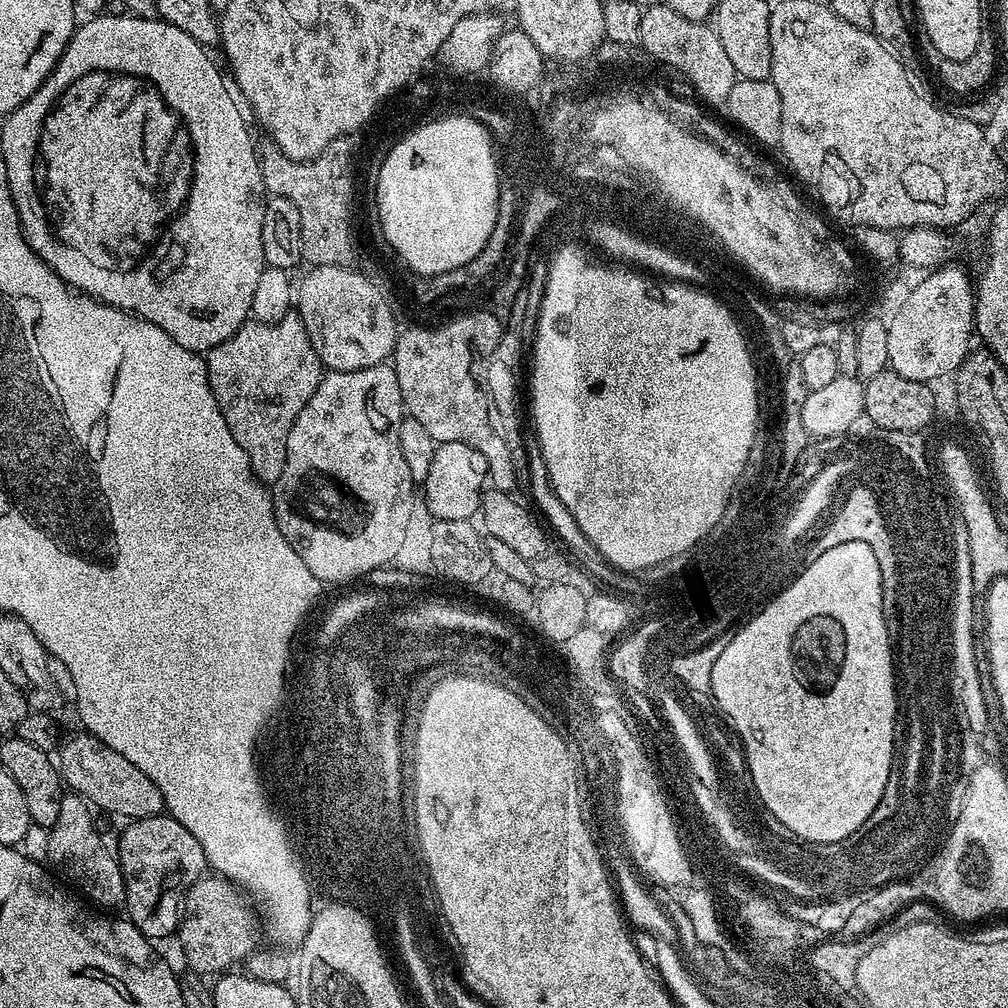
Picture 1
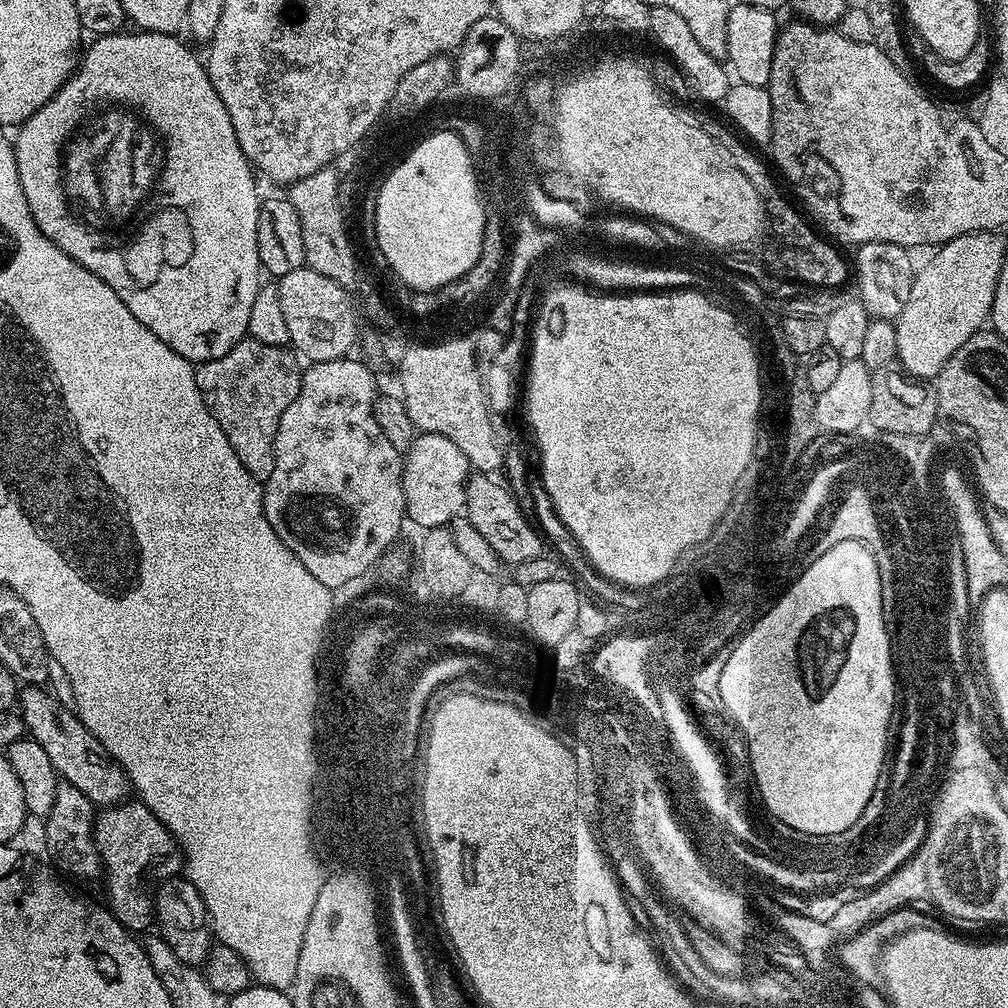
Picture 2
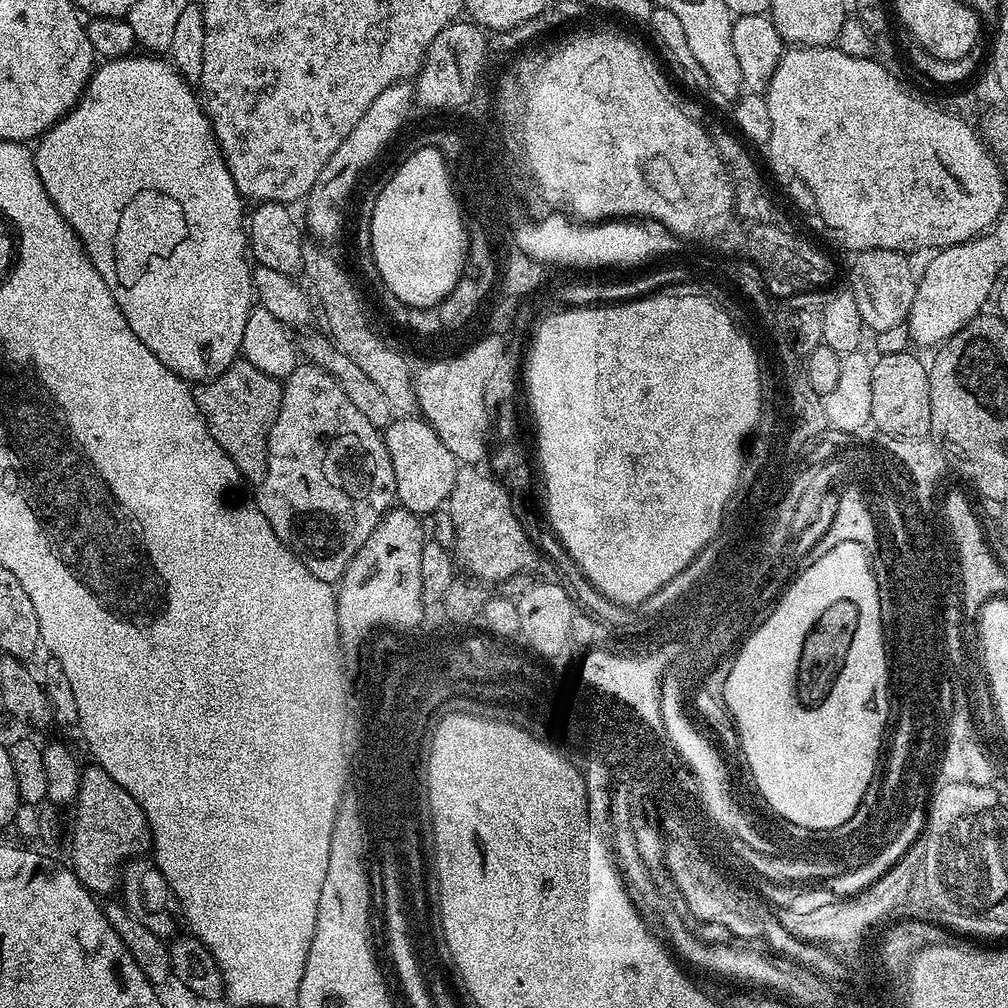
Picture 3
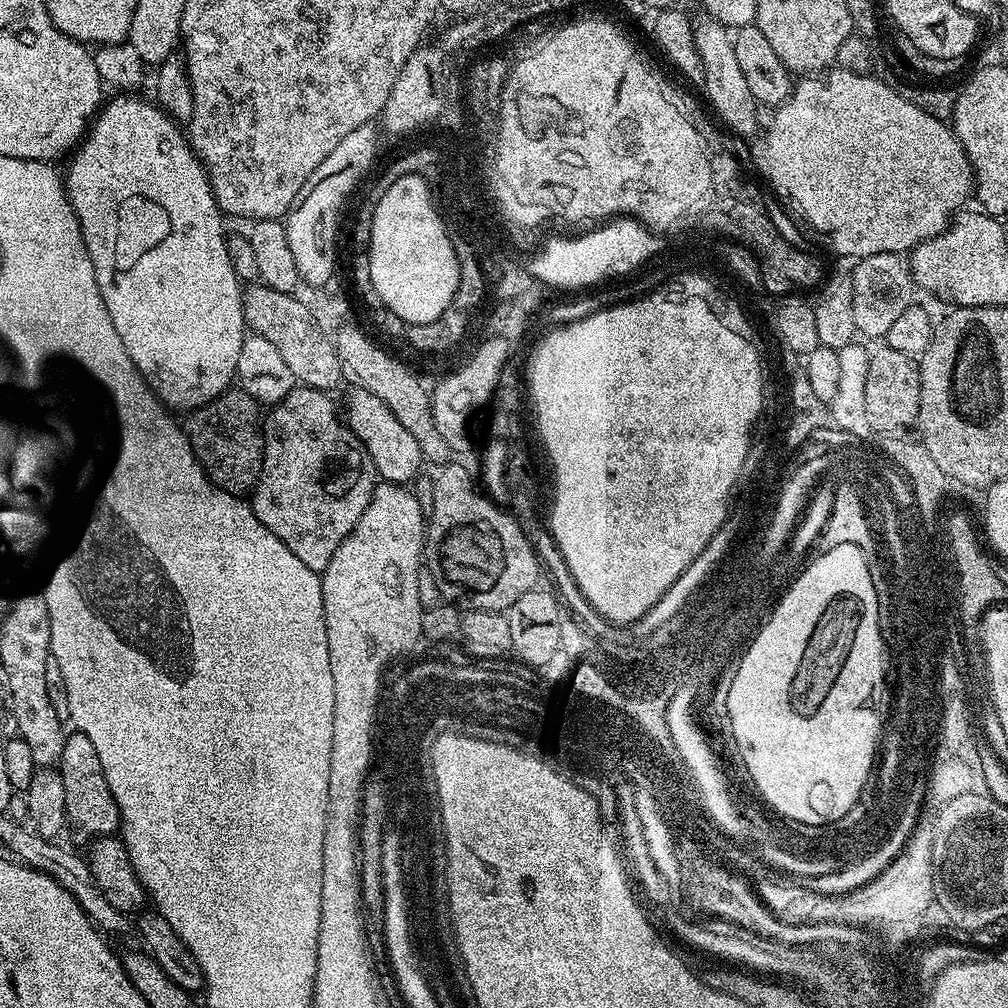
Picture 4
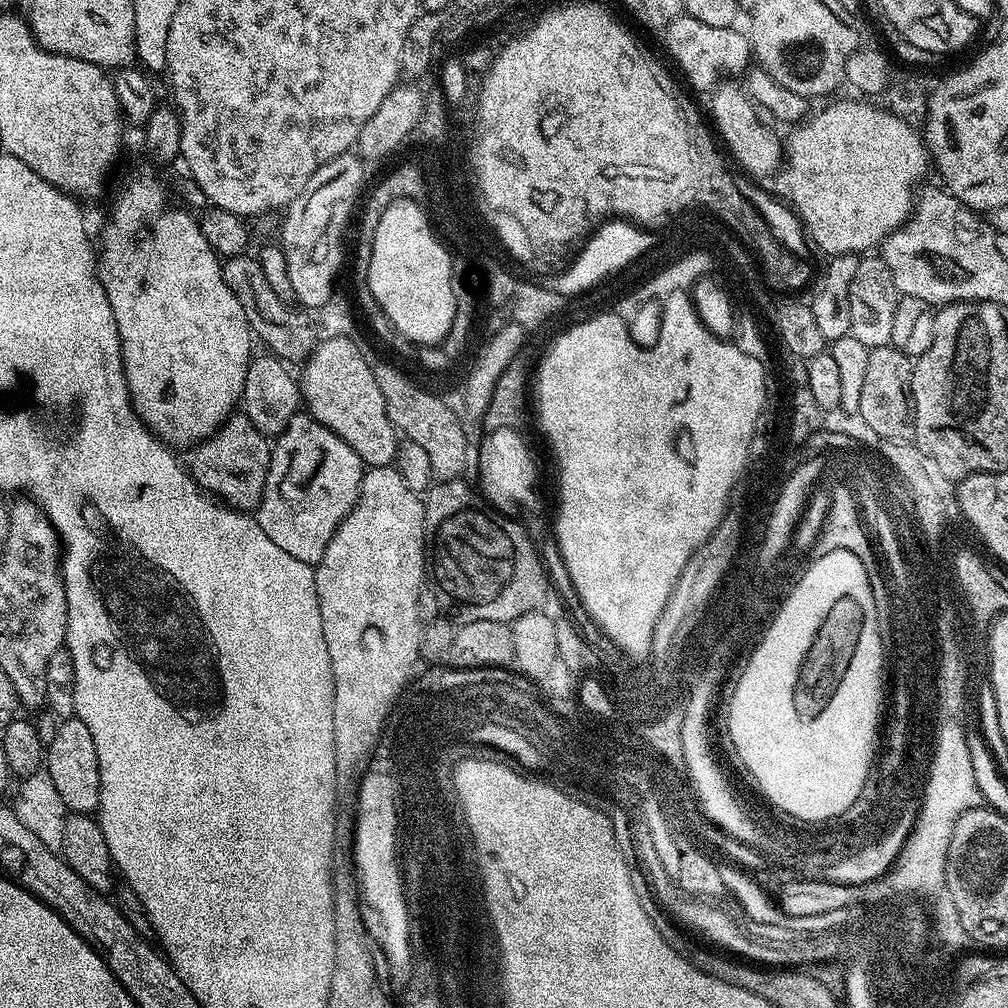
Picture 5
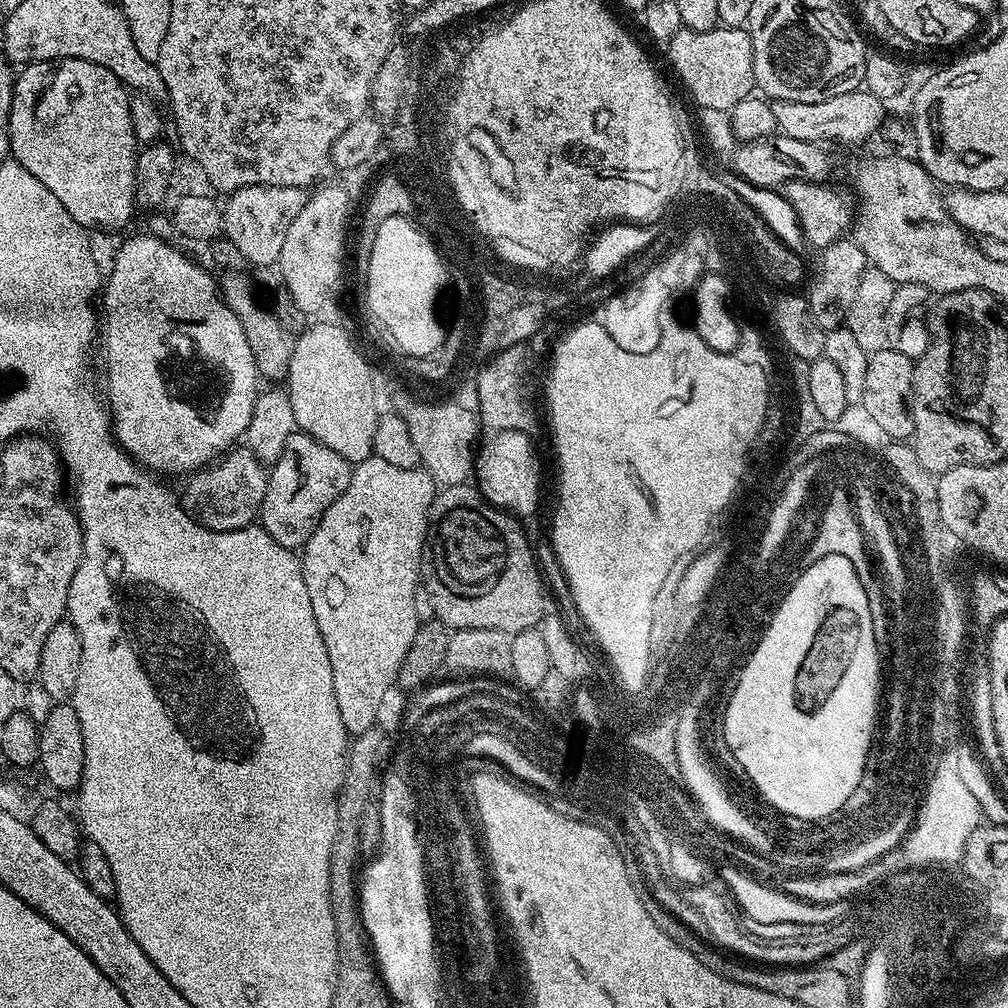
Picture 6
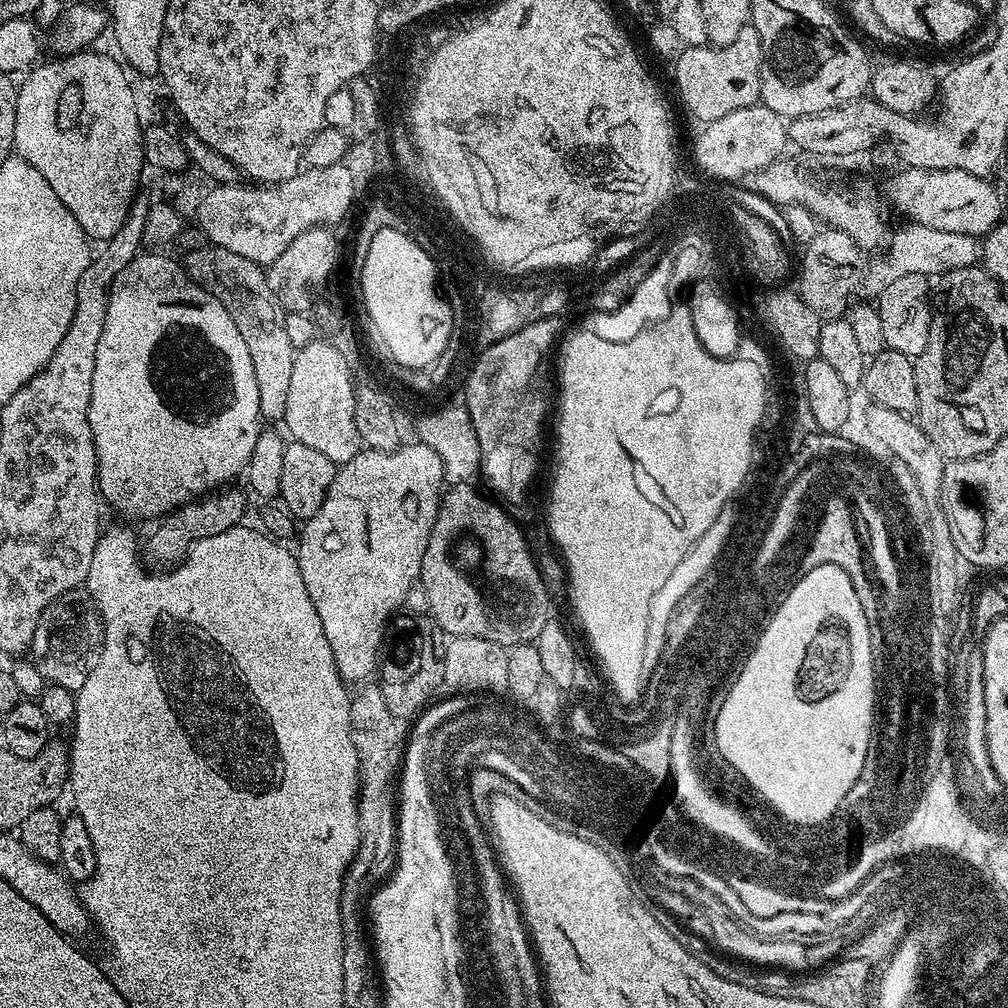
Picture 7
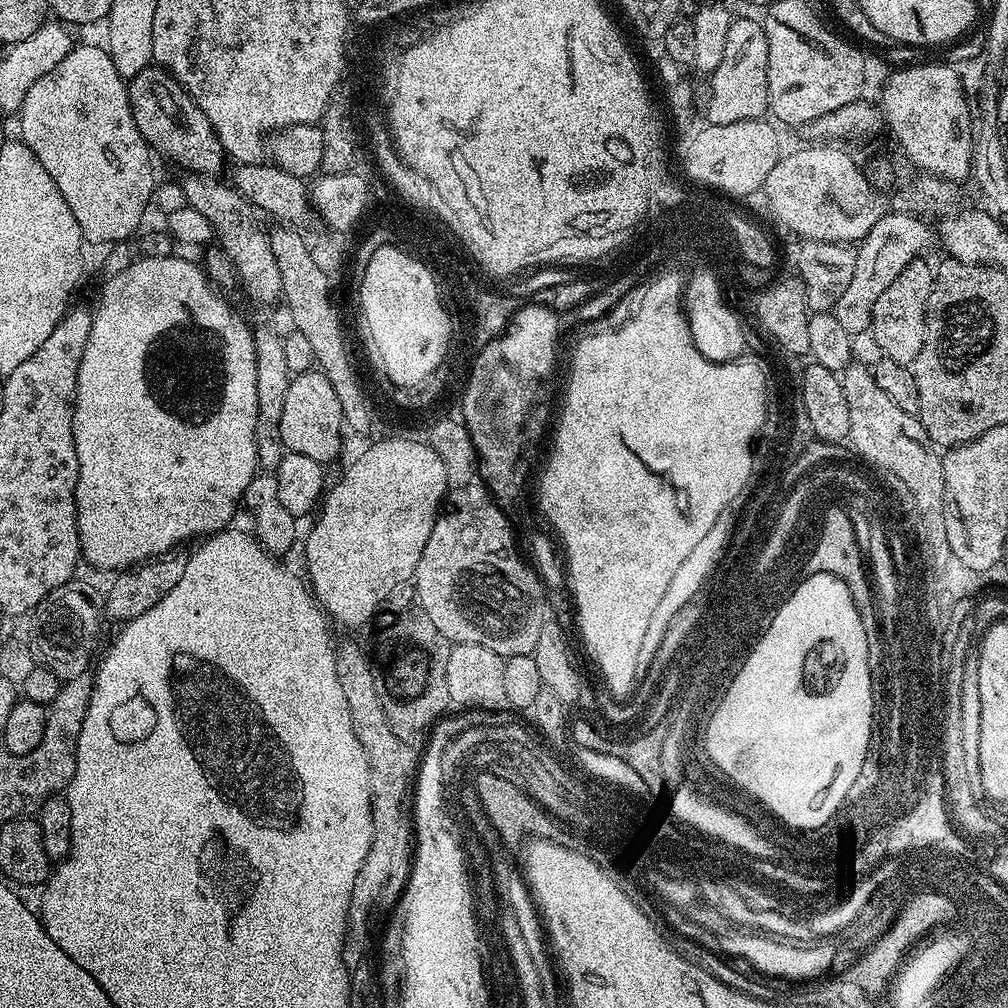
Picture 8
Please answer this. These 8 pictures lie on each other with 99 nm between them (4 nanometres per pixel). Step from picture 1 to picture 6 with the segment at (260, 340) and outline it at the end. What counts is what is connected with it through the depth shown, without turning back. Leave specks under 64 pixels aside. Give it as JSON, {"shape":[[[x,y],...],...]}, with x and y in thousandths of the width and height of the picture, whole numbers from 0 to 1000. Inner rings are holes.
{"shape":[[[234,442],[217,456],[189,469],[186,473],[181,499],[188,510],[199,520],[216,528],[231,528],[251,523],[264,494],[267,465],[244,442]]]}

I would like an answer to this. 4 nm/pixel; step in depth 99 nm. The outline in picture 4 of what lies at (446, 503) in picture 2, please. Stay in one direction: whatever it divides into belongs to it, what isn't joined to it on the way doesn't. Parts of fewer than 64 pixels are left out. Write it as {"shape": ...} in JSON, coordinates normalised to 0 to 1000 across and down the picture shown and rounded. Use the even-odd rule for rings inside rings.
{"shape":[[[354,384],[354,389],[345,397],[345,409],[343,405],[343,420],[349,426],[349,430],[363,442],[367,454],[371,458],[376,475],[387,480],[408,481],[418,471],[417,460],[422,459],[419,446],[415,442],[411,431],[391,415],[387,403],[379,399],[370,389],[364,385]]]}

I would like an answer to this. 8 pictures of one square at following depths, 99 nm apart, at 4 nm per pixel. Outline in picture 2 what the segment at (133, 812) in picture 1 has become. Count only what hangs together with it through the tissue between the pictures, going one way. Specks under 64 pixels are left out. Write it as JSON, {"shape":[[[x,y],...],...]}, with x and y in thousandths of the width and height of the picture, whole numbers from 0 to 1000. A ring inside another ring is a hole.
{"shape":[[[24,681],[18,687],[18,707],[27,722],[27,729],[46,744],[54,764],[61,774],[72,777],[77,784],[85,788],[95,800],[118,798],[129,786],[127,769],[121,760],[108,748],[85,724],[79,711],[68,699],[60,697],[51,686],[44,681]]]}

